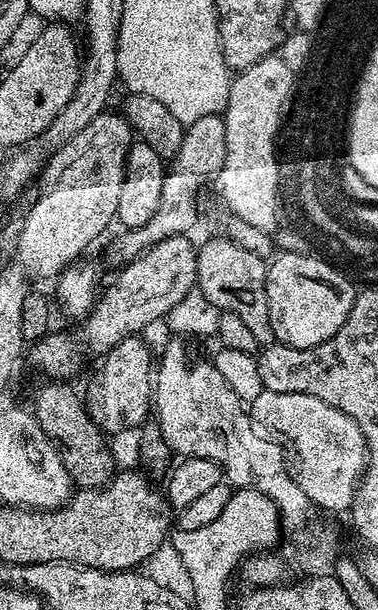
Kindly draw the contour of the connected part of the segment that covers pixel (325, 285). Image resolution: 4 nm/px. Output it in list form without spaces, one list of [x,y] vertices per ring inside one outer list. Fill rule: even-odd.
[[[278,254],[268,264],[265,280],[267,313],[271,313],[274,340],[295,349],[311,349],[335,337],[357,299],[358,288],[353,287],[354,280],[316,254]]]

